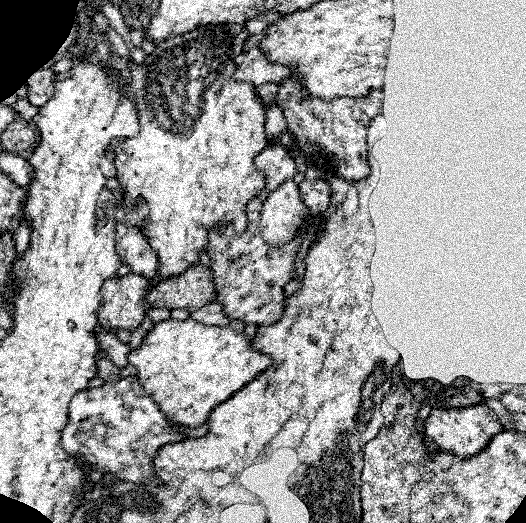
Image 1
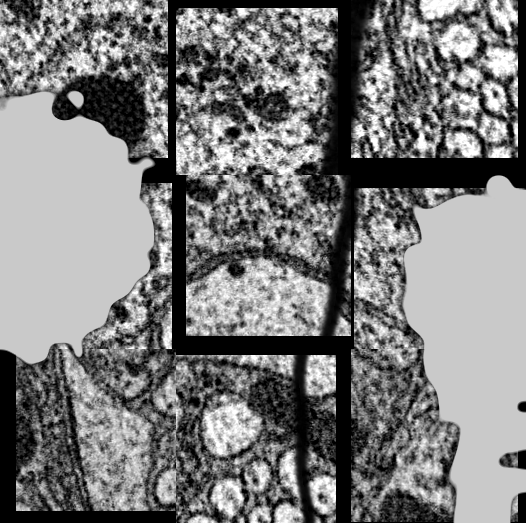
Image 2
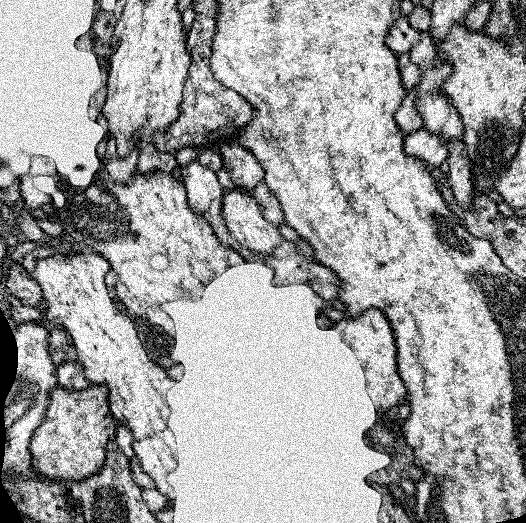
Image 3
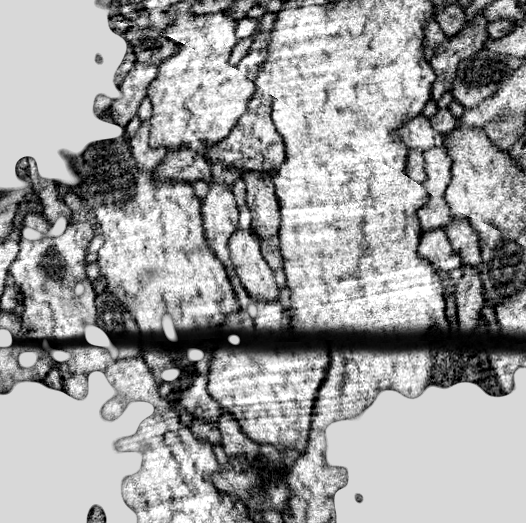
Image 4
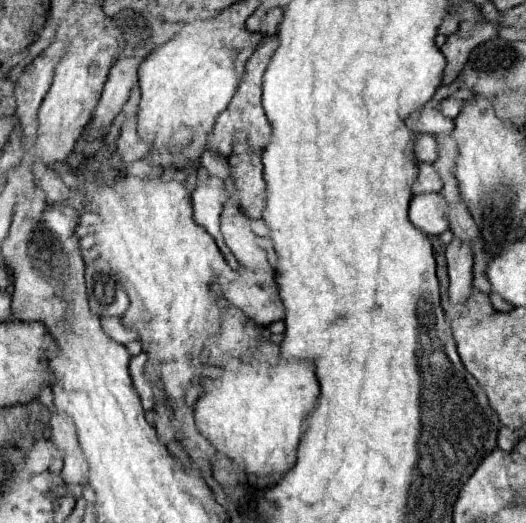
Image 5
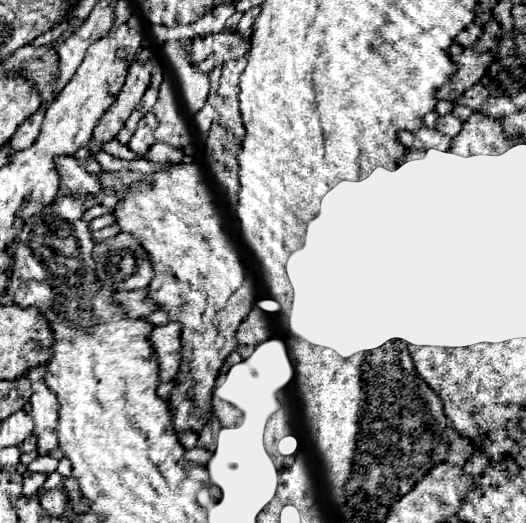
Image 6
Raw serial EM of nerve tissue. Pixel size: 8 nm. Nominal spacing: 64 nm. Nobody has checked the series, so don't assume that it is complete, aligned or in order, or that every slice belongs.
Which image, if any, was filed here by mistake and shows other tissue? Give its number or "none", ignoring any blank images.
2

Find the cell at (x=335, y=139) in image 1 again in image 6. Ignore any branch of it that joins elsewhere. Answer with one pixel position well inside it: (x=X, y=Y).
(x=223, y=108)

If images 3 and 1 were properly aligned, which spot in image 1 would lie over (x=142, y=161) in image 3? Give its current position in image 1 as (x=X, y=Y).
(x=254, y=93)

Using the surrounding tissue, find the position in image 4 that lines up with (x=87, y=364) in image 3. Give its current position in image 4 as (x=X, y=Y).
(x=31, y=323)

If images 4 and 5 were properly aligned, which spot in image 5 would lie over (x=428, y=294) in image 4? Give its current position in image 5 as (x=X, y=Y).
(x=418, y=255)

